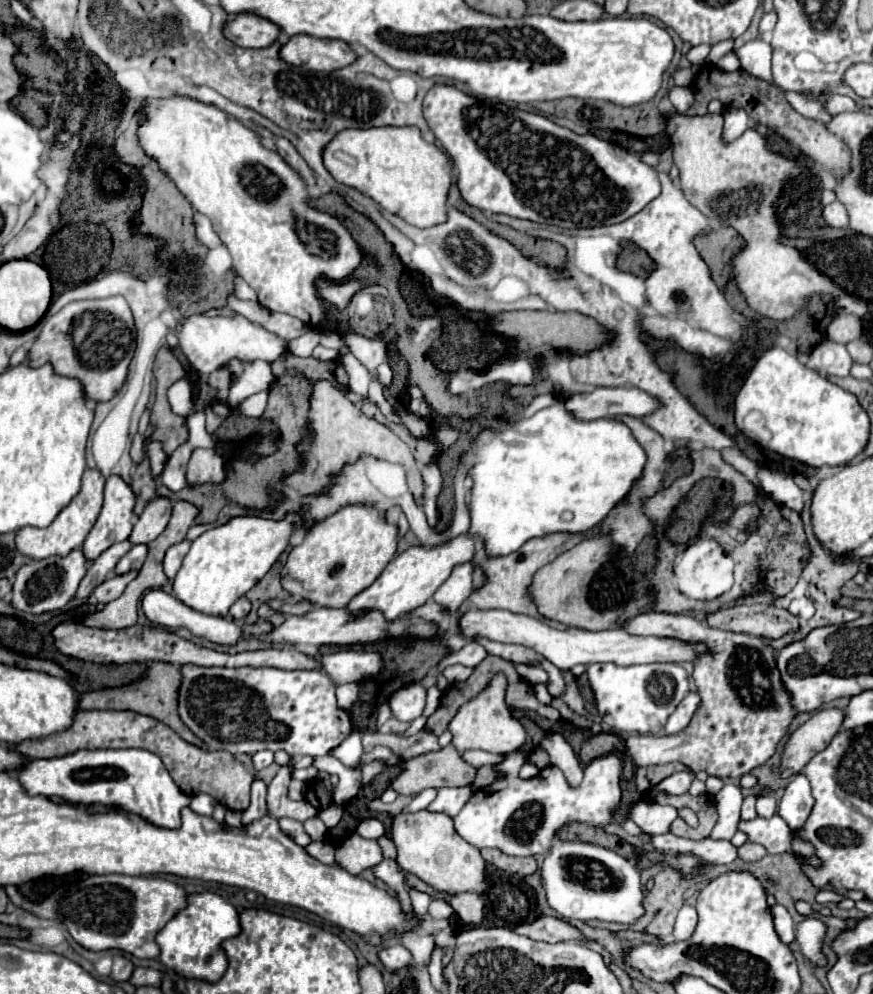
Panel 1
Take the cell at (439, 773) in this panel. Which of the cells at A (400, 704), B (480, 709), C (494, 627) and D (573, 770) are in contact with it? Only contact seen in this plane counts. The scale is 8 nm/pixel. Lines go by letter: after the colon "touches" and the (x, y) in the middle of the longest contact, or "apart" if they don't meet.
A: apart
B: touches (457, 747)
C: apart
D: apart

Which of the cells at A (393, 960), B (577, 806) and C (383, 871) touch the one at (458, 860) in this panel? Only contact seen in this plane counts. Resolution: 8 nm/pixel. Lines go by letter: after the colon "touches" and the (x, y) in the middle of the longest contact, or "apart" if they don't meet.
A: apart
B: touches (463, 838)
C: touches (398, 865)

